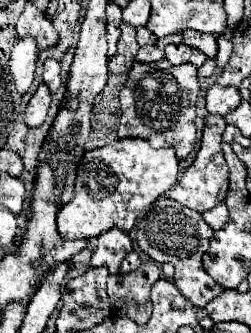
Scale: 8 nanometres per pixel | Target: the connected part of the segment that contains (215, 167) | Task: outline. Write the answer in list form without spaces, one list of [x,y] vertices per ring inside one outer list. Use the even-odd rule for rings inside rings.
[[[208,115],[206,117],[206,127],[204,127],[204,135],[202,135],[202,145],[200,151],[194,159],[194,163],[184,171],[182,179],[170,189],[170,199],[202,213],[208,211],[212,207],[216,207],[218,203],[224,201],[226,193],[228,193],[228,165],[224,161],[222,155],[222,133],[224,133],[226,121],[220,115]]]

